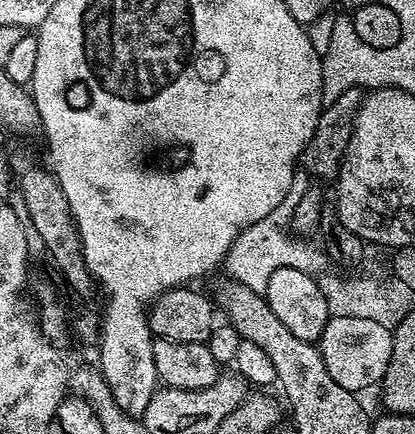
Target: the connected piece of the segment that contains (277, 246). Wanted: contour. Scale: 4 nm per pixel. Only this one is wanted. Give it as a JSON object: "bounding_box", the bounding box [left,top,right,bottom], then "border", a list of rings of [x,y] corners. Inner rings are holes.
{"bounding_box":[222,174,310,294],"border":[[[300,174],[293,176],[290,190],[286,190],[286,198],[282,198],[282,202],[278,202],[278,206],[274,206],[274,210],[270,210],[270,214],[262,218],[262,222],[254,222],[254,226],[242,230],[238,238],[234,238],[230,250],[224,256],[222,268],[233,276],[231,279],[235,283],[264,294],[268,291],[268,279],[270,274],[274,274],[274,270],[309,267],[307,250],[299,244],[299,239],[293,238],[286,231],[292,222],[292,211],[310,187],[309,181],[304,181],[303,178],[305,179]]]}

